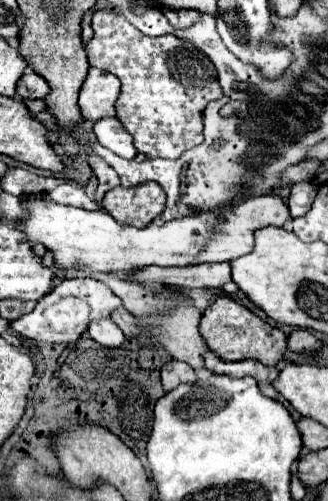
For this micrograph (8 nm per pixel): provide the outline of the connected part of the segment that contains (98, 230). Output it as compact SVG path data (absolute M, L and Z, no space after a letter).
M273 194L253 196L245 202L237 202L213 212L197 216L185 216L161 226L149 224L135 228L119 224L111 214L97 210L89 212L83 208L55 204L49 196L29 196L23 200L29 210L29 218L19 224L27 234L29 242L41 242L55 254L57 268L77 266L85 272L125 272L131 268L145 266L189 266L201 262L229 262L239 258L253 248L253 232L265 226L283 226L289 218L287 204Z

